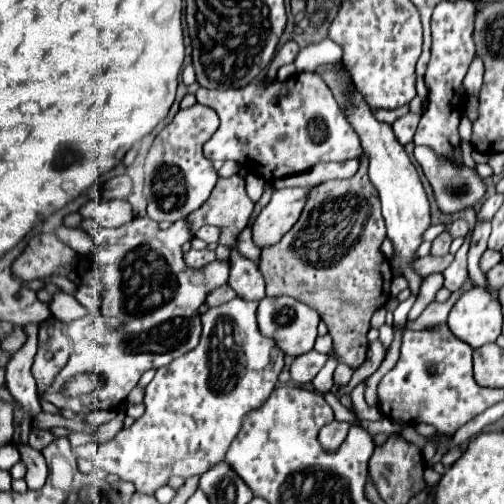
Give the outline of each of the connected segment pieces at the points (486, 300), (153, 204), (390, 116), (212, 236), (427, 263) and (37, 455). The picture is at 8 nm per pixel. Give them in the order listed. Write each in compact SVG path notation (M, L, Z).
M470 289L460 295L448 315L450 331L472 349L494 343L502 329L500 303L484 289Z
M196 103L188 109L180 109L174 119L156 135L144 163L144 197L148 201L150 219L158 223L176 223L178 219L184 219L202 207L210 197L218 175L212 167L212 161L204 157L203 145L219 124L219 117L212 108Z
M404 105L404 107L398 107L398 109L394 109L394 111L388 111L388 109L380 109L380 111L376 111L374 113L374 117L378 119L378 121L382 121L382 123L388 123L388 125L392 125L396 119L400 119L402 115L406 115L410 109L408 109L408 105Z
M204 225L204 227L200 227L200 229L196 231L196 237L202 239L204 243L216 243L216 241L218 241L218 229L214 229L214 227L210 227L210 225Z
M448 253L448 255L442 255L442 257L422 257L418 259L418 271L426 277L426 275L432 275L432 273L442 273L450 263L452 263L454 255Z
M16 445L16 447L22 455L22 463L26 465L24 481L26 481L28 489L40 489L48 479L48 467L46 467L42 453L32 449L30 445Z

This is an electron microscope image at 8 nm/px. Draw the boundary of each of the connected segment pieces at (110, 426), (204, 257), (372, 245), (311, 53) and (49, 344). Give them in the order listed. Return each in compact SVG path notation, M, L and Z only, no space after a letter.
M122 411L122 413L120 413L118 417L114 417L110 423L98 427L98 443L100 443L100 441L108 441L110 437L114 437L114 435L124 427L124 417L126 417L126 413Z
M190 249L188 253L184 253L184 261L186 261L186 265L192 267L192 269L202 269L202 267L206 267L208 263L214 261L214 253L208 251L208 249L204 249L204 251Z
M360 157L360 169L350 179L340 181L326 181L316 185L310 193L310 201L302 211L298 223L272 247L262 249L260 257L260 271L266 281L266 295L292 295L294 299L306 303L308 307L316 309L322 321L330 329L330 337L334 339L332 355L338 363L346 363L352 369L358 369L366 361L368 339L366 333L370 329L370 317L376 309L384 307L390 299L390 285L392 285L392 267L380 251L382 241L386 239L384 221L380 213L378 191L368 179L368 157Z
M330 39L300 49L294 65L298 71L314 71L318 65L336 63L342 59L342 47Z
M52 317L52 319L46 319L44 323L40 323L40 327L38 327L38 353L34 357L32 375L38 385L38 397L40 397L42 411L58 413L56 405L42 401L42 393L52 385L58 371L66 365L70 351L72 351L72 343L70 343L68 335L64 333L62 321Z

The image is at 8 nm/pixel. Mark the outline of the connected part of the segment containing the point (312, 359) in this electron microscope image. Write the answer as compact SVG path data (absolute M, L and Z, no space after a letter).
M308 351L306 355L296 357L292 367L290 367L292 381L298 385L310 383L318 375L318 371L324 367L326 361L328 361L328 355L322 355L318 351Z

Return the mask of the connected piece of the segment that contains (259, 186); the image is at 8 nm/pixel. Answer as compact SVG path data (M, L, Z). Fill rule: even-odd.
M250 173L248 177L246 177L246 189L248 189L248 197L256 203L258 199L260 199L260 195L264 193L264 183L266 181L262 181L262 177L258 177L258 175L254 175L254 173Z

